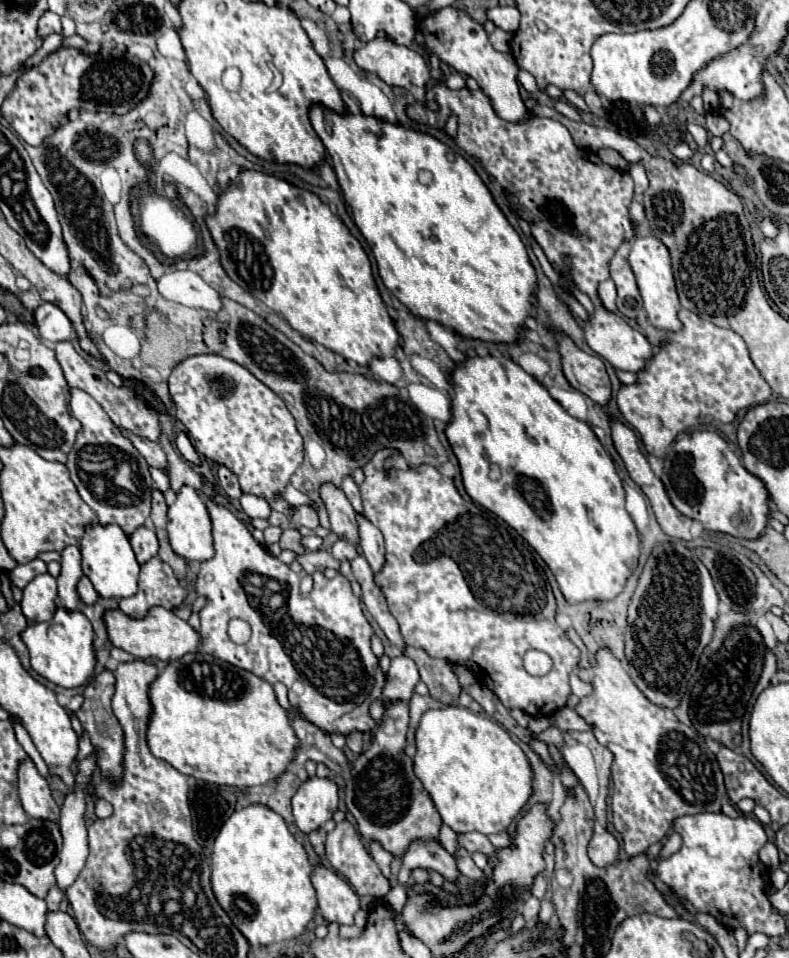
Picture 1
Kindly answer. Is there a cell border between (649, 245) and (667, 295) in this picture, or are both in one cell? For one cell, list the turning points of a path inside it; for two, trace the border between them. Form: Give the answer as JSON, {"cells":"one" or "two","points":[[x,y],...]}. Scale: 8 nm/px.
{"cells":"one","points":[[663,270]]}

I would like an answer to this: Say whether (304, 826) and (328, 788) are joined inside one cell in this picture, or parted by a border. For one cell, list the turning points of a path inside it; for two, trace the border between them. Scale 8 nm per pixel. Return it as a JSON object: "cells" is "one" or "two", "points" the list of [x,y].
{"cells":"one","points":[[309,804]]}

